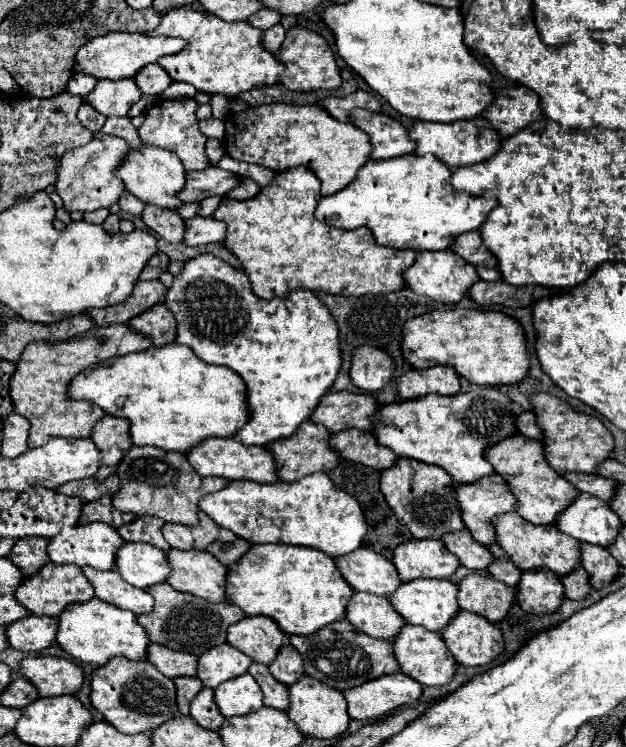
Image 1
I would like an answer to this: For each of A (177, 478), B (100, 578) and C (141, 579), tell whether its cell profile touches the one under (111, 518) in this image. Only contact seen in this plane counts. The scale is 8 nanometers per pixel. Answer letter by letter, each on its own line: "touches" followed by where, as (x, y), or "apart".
A: touches (119, 509)
B: apart
C: apart

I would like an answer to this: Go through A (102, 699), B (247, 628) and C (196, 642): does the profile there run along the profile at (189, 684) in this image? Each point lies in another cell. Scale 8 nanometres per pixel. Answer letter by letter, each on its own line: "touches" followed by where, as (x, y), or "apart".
A: touches (176, 696)
B: apart
C: apart

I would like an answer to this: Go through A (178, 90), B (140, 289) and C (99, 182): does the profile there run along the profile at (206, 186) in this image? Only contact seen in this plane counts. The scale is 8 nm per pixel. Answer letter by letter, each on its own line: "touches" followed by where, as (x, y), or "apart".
A: apart
B: apart
C: apart

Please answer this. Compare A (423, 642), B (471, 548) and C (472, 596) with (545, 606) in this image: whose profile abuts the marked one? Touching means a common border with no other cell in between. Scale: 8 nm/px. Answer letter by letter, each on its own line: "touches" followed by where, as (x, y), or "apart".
A: apart
B: apart
C: touches (515, 594)

